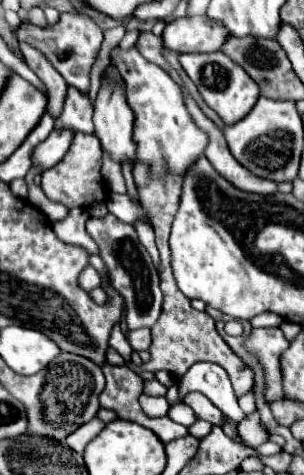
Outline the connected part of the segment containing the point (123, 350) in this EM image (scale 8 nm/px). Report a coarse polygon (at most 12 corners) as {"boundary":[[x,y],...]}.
{"boundary":[[119,325],[113,327],[109,345],[131,361],[133,349],[129,347]]}

